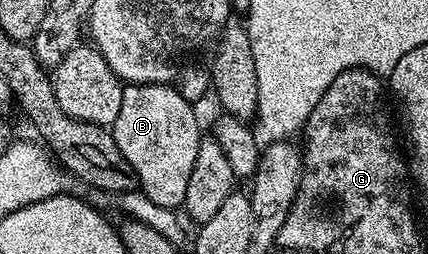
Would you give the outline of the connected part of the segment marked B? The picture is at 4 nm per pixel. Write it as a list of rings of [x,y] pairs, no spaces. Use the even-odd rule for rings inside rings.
[[[127,84],[121,96],[121,112],[117,112],[117,120],[109,127],[117,148],[121,148],[121,156],[133,168],[138,189],[153,204],[161,204],[161,208],[175,210],[183,206],[185,188],[189,188],[189,176],[201,141],[195,110],[174,85]]]

